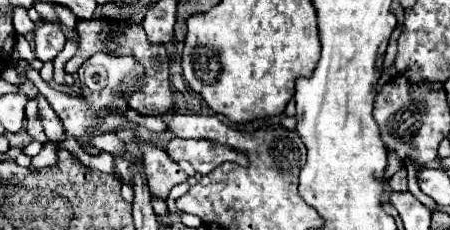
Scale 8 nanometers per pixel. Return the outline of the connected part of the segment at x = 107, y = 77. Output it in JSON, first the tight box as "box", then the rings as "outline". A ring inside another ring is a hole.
{"box":[25,53,143,145],"outline":[[[95,53],[87,63],[83,63],[83,67],[79,69],[79,83],[81,83],[81,95],[65,95],[65,93],[57,93],[55,89],[51,89],[37,71],[31,71],[31,67],[25,69],[25,75],[29,81],[33,81],[39,89],[39,93],[43,93],[47,97],[47,101],[51,103],[51,107],[55,109],[57,117],[63,123],[63,129],[67,133],[67,139],[77,139],[79,145],[87,145],[91,135],[95,133],[103,133],[97,127],[97,119],[105,117],[105,115],[125,115],[127,107],[127,99],[123,99],[123,91],[139,91],[139,79],[135,79],[135,75],[143,77],[143,67],[139,67],[139,63],[135,63],[135,59],[131,59],[131,55],[107,55],[107,53]]]}

